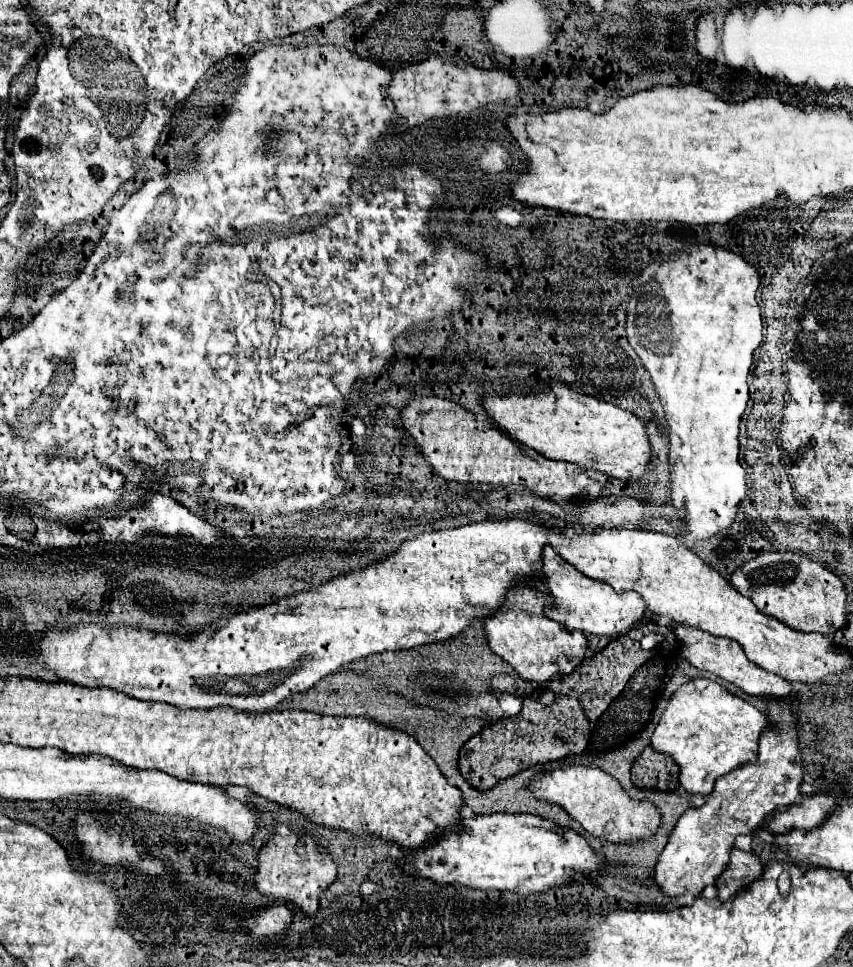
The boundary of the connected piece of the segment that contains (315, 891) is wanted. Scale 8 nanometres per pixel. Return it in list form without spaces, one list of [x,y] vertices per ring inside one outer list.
[[[291,830],[287,836],[281,836],[279,832],[271,834],[265,846],[261,848],[255,884],[259,892],[273,898],[285,898],[297,904],[305,912],[305,916],[313,916],[319,908],[319,894],[333,884],[335,874],[337,870],[333,858],[323,852],[311,836],[299,838],[297,832]]]

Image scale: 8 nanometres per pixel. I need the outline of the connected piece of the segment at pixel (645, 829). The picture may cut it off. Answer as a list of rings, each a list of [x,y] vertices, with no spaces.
[[[569,764],[553,772],[539,772],[533,776],[529,790],[541,802],[559,804],[573,820],[577,820],[583,826],[587,834],[613,844],[641,842],[653,836],[661,822],[661,814],[653,802],[649,802],[647,798],[635,800],[627,796],[621,784],[597,766]]]

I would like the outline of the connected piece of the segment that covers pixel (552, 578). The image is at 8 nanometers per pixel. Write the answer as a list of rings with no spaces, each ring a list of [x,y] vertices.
[[[549,544],[543,548],[541,558],[543,558],[543,582],[553,596],[553,602],[545,604],[545,616],[549,616],[551,620],[567,626],[569,630],[581,630],[603,636],[619,636],[641,620],[645,612],[645,602],[641,600],[641,596],[637,596],[637,592],[617,594],[605,582],[593,580],[581,574],[575,566],[567,564]]]

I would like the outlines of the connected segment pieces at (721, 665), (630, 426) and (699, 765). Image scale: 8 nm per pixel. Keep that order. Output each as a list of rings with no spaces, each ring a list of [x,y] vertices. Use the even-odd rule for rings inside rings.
[[[675,626],[675,636],[681,642],[681,658],[687,660],[689,664],[693,664],[699,670],[707,670],[735,686],[739,686],[743,692],[753,694],[753,696],[771,696],[771,698],[783,698],[789,696],[791,692],[791,682],[783,680],[781,676],[767,672],[763,668],[759,668],[757,664],[753,664],[751,660],[747,660],[743,648],[733,642],[733,640],[725,640],[725,638],[717,638],[711,636],[709,632],[701,632],[697,628],[689,628],[689,626]]]
[[[551,380],[547,390],[535,394],[491,394],[483,400],[483,408],[497,428],[549,460],[573,462],[613,478],[633,480],[643,476],[651,458],[645,426],[637,416],[575,392],[563,380]]]
[[[693,678],[671,696],[667,710],[651,736],[651,746],[647,746],[633,762],[631,782],[639,788],[651,788],[651,782],[661,782],[661,774],[667,774],[667,768],[675,768],[681,786],[689,794],[709,796],[713,782],[719,776],[757,758],[757,740],[767,726],[769,718],[755,706],[733,696],[709,678]]]

